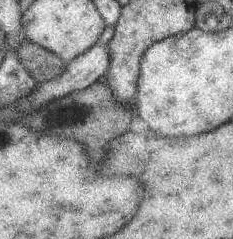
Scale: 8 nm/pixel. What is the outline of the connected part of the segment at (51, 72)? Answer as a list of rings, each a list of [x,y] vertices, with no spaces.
[[[33,41],[23,44],[23,48],[18,50],[18,52],[21,60],[23,60],[23,64],[29,68],[31,74],[40,83],[46,83],[63,76],[70,65],[59,54],[47,50],[44,46]]]

